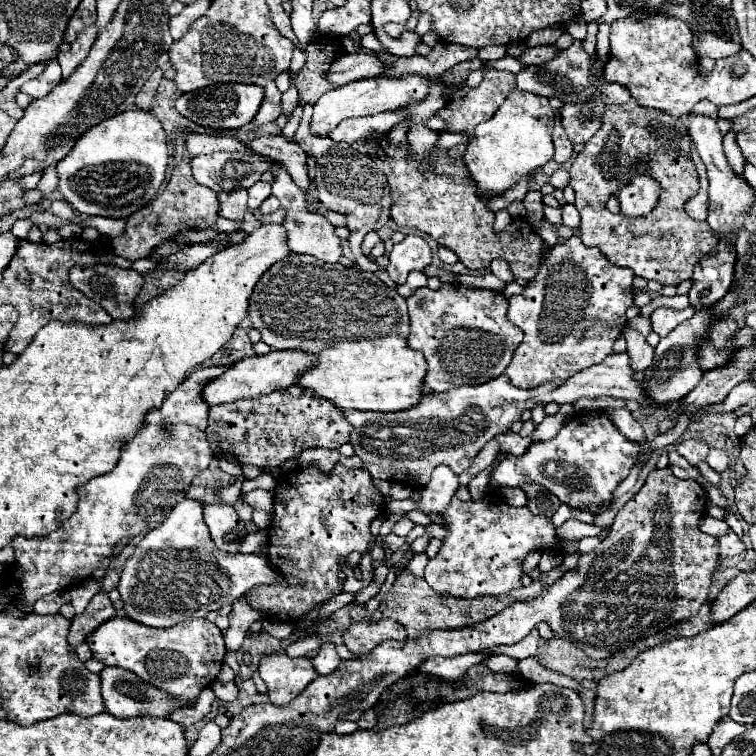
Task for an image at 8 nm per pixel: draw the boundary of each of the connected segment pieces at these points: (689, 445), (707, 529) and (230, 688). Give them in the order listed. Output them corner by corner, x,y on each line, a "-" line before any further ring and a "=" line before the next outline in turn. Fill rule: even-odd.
683,440
681,444
677,444
677,450
681,450
681,456
685,456
689,462
699,462
705,460
709,446
701,440
=
703,516
703,518
697,522
697,526
699,526
701,532
711,534
711,536
715,536
715,538
719,538
719,536
723,536
723,534
729,532
729,526
727,526
725,520
715,520
715,518
711,518
711,516
=
215,682
211,686
211,690
215,692
215,698
219,698
223,702
233,702
237,698
237,686
235,686
235,682
227,682
227,684

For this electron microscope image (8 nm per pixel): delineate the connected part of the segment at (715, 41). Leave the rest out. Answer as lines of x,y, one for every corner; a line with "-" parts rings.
705,36
701,40
695,38
695,50
699,56
711,56
713,60
719,60
723,56
731,56
731,54
737,54
741,50
739,42
725,42
725,40
719,40
717,36

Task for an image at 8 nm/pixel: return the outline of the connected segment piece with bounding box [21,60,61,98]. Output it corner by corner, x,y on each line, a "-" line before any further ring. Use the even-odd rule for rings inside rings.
51,60
41,76
21,86
21,92
29,94
31,98
45,98
55,88
55,84
59,84
59,78
61,78
61,66
57,64
57,60

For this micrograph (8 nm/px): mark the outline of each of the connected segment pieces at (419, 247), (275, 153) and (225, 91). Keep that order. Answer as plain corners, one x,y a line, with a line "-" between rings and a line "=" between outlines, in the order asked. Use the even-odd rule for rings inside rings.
405,236
403,242
395,244
389,254
387,272
397,284
405,284
411,270
423,270
431,264
431,250
421,236
=
255,136
249,142
245,142
245,146
249,150
255,150
257,154
265,154
277,162
283,162
293,182
303,190
309,188
307,164
305,164
307,154
297,142
287,142
283,136
=
215,84
201,92
187,92
175,100
175,108
181,116
193,120
211,130
239,130
249,124
263,102
263,88
251,84

